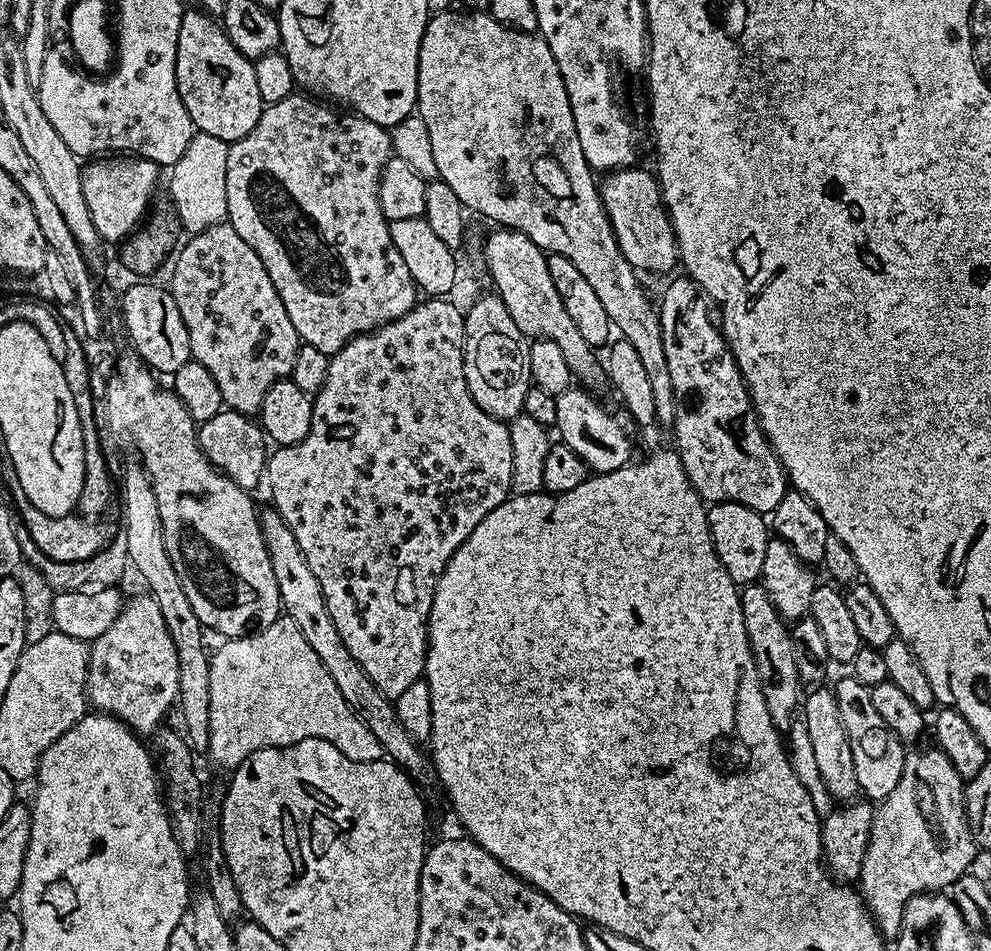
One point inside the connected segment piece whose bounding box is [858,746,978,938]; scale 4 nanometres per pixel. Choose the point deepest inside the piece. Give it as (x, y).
(920, 843)

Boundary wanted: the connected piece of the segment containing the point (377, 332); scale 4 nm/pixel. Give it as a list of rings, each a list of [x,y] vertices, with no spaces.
[[[448,298],[421,299],[402,318],[384,324],[362,336],[355,336],[348,345],[330,357],[330,370],[320,392],[315,393],[312,402],[312,425],[310,434],[297,444],[285,444],[275,449],[276,453],[266,460],[266,484],[272,491],[271,503],[286,526],[298,538],[318,586],[326,598],[330,618],[346,642],[346,650],[366,670],[370,682],[382,690],[389,700],[396,701],[409,686],[424,675],[424,663],[428,657],[428,619],[434,602],[434,590],[452,559],[452,555],[470,538],[474,526],[490,514],[512,492],[512,451],[510,430],[502,420],[495,420],[474,402],[464,377],[464,312],[456,309]]]

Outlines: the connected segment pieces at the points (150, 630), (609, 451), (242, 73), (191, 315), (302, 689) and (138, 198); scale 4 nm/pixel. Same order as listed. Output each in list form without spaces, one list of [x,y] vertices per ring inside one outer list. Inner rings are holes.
[[[141,594],[121,607],[114,626],[110,626],[106,634],[91,641],[87,703],[97,713],[121,720],[137,736],[148,738],[165,723],[164,715],[171,708],[173,711],[179,698],[178,654],[174,650],[174,638],[170,638],[170,630],[166,630],[158,602]]]
[[[573,386],[567,392],[560,393],[556,397],[558,418],[554,428],[555,431],[560,431],[559,439],[562,443],[570,446],[570,450],[574,450],[574,454],[578,454],[578,458],[582,458],[584,465],[593,473],[613,472],[623,468],[633,459],[632,440],[624,429],[625,421],[603,412],[591,399],[595,400],[579,386]]]
[[[203,10],[185,11],[182,26],[178,30],[178,54],[176,55],[176,85],[182,98],[182,106],[192,119],[192,127],[196,132],[214,134],[214,138],[222,138],[229,142],[246,138],[250,130],[258,122],[258,118],[266,107],[264,100],[258,94],[258,78],[253,61],[236,49],[234,42],[224,32],[219,23],[216,24],[211,15]]]
[[[209,224],[206,231],[187,238],[184,249],[182,244],[174,256],[176,265],[172,268],[170,291],[182,314],[182,322],[186,322],[186,334],[190,334],[192,359],[214,374],[214,382],[218,382],[218,390],[222,390],[225,409],[255,417],[270,386],[291,377],[302,343],[300,335],[294,330],[294,322],[290,322],[290,314],[286,314],[286,306],[282,306],[278,290],[274,290],[274,282],[270,282],[270,274],[266,274],[266,266],[262,266],[262,258],[254,254],[232,224]]]
[[[277,616],[269,628],[259,629],[258,634],[228,638],[217,652],[210,656],[210,742],[207,755],[227,770],[235,770],[250,754],[267,748],[285,748],[306,738],[322,738],[346,754],[354,762],[374,762],[385,759],[384,747],[370,734],[370,730],[346,706],[334,678],[326,674],[326,666],[314,654],[310,642],[294,626],[289,616]]]
[[[116,154],[111,158],[100,158],[83,165],[82,194],[86,194],[90,218],[94,218],[94,226],[98,226],[98,234],[105,241],[120,242],[136,232],[149,211],[148,203],[152,200],[152,191],[156,188],[160,172],[161,169],[154,161],[131,154]]]

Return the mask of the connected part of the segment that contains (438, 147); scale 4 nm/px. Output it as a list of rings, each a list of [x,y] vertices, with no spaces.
[[[449,10],[447,12],[438,12],[428,17],[428,25],[426,30],[422,34],[422,42],[420,43],[420,49],[418,50],[418,94],[416,95],[416,103],[418,105],[418,115],[424,120],[426,129],[430,134],[431,149],[434,152],[434,161],[437,166],[437,174],[439,179],[446,182],[446,186],[450,186],[450,190],[454,190],[454,194],[458,194],[460,201],[464,203],[465,209],[469,213],[477,212],[480,216],[485,216],[488,220],[493,220],[493,225],[503,226],[508,230],[515,230],[526,234],[526,238],[530,238],[530,242],[534,242],[538,247],[543,248],[545,253],[555,254],[562,258],[570,258],[570,262],[574,262],[574,266],[578,266],[578,271],[586,277],[586,282],[590,282],[591,288],[594,290],[594,294],[598,294],[598,299],[602,302],[602,307],[605,308],[606,314],[612,319],[615,331],[619,333],[623,339],[630,342],[630,346],[634,346],[634,350],[638,350],[638,358],[642,358],[642,367],[646,369],[646,378],[650,378],[650,386],[654,390],[654,406],[656,407],[656,418],[660,422],[671,421],[672,415],[674,414],[674,394],[672,393],[672,387],[670,386],[670,372],[666,367],[666,356],[665,350],[662,346],[662,330],[660,329],[660,318],[655,307],[652,308],[648,305],[648,300],[644,297],[644,292],[640,289],[640,284],[636,281],[638,277],[637,269],[630,266],[630,262],[626,262],[626,258],[622,254],[622,250],[618,246],[618,242],[614,238],[614,232],[608,222],[608,215],[604,212],[604,204],[600,201],[600,190],[598,187],[597,177],[594,175],[594,169],[586,162],[586,154],[582,154],[582,142],[578,142],[578,130],[574,126],[574,110],[570,110],[570,98],[566,94],[566,86],[562,82],[562,74],[558,70],[558,62],[554,62],[554,54],[550,54],[550,46],[546,46],[546,42],[538,34],[531,32],[519,32],[517,28],[510,28],[507,24],[500,24],[492,16],[488,16],[485,12],[474,12],[471,10]]]

